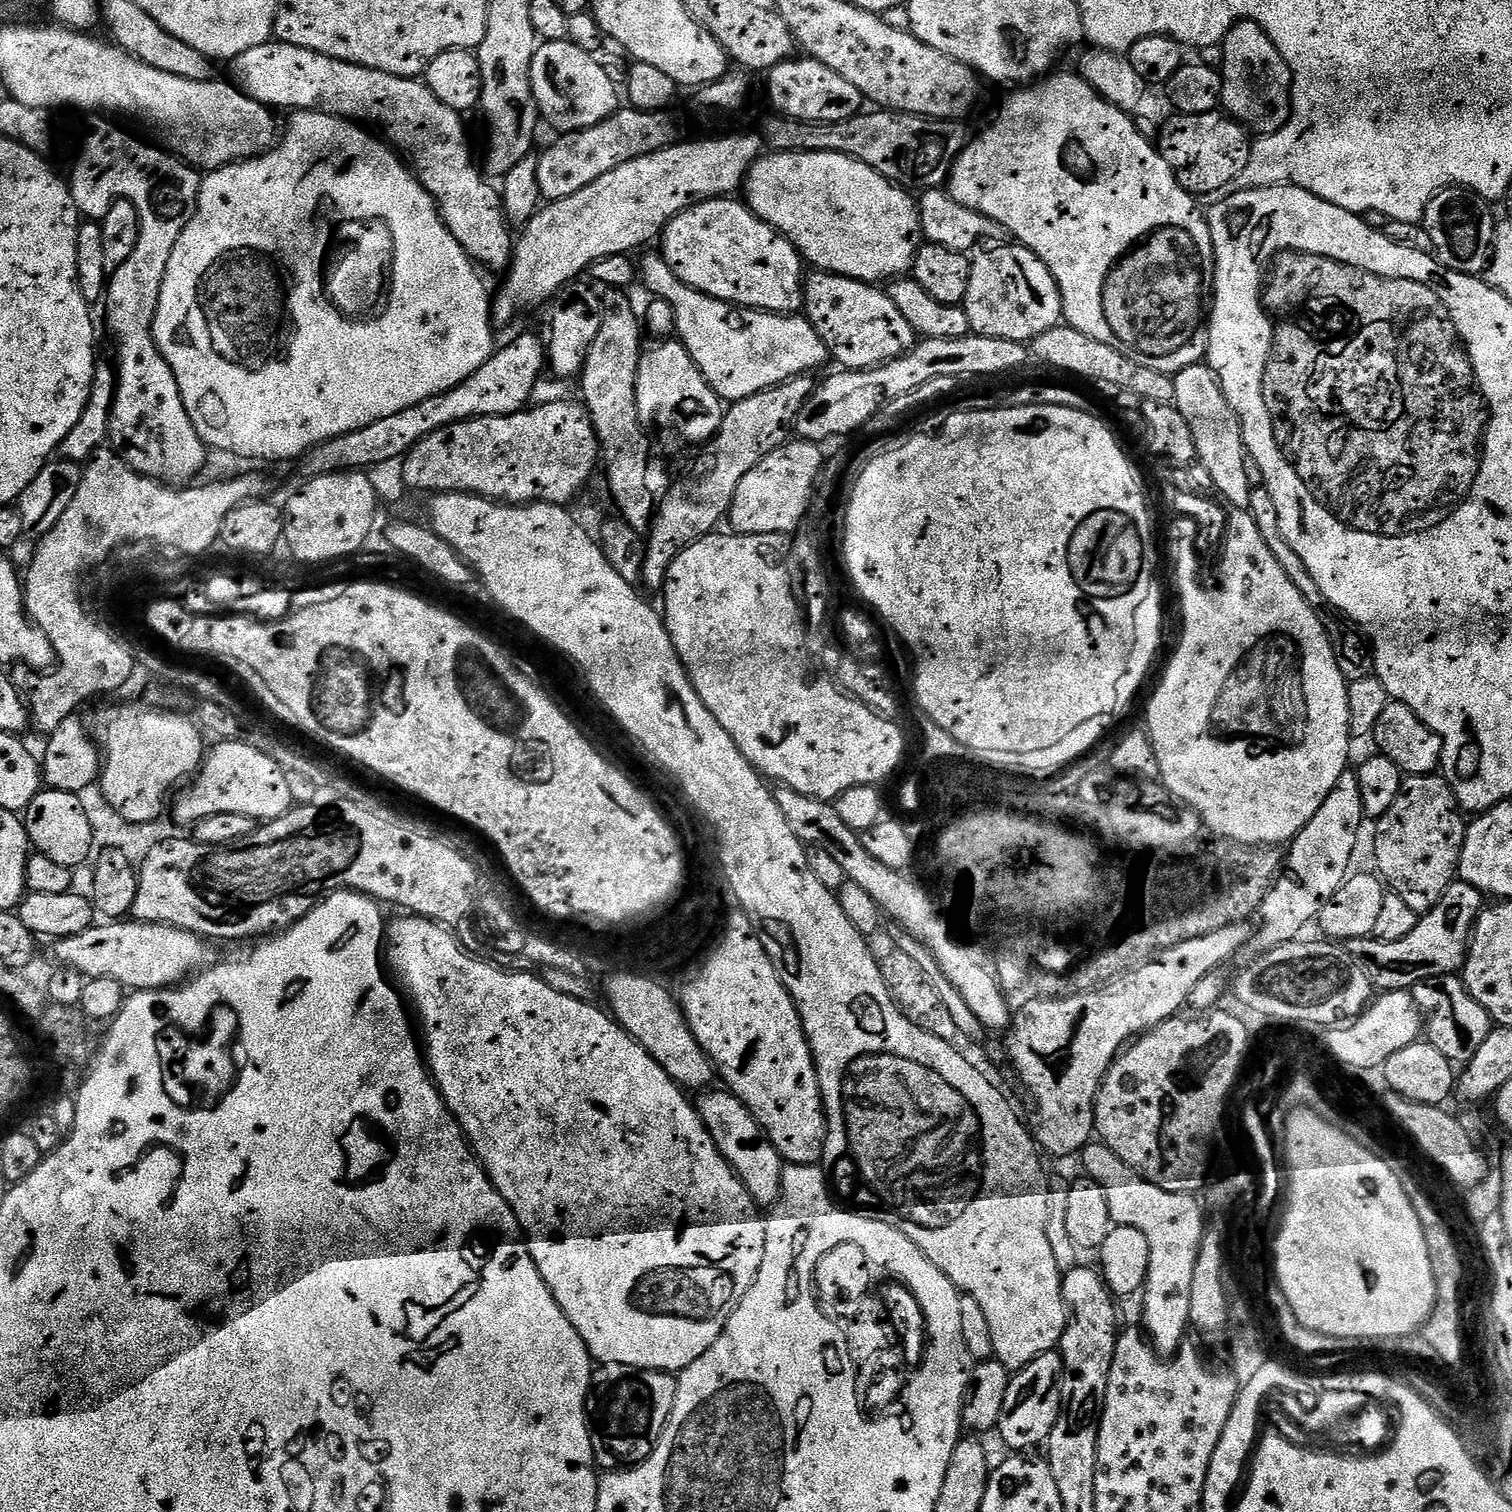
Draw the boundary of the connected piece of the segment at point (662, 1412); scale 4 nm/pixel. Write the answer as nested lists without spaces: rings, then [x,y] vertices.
[[[613,1364],[603,1369],[604,1373],[595,1377],[591,1392],[588,1393],[588,1418],[594,1433],[592,1447],[596,1450],[597,1465],[616,1470],[621,1466],[640,1464],[656,1448],[664,1433],[666,1422],[674,1406],[677,1377],[667,1372],[651,1372],[645,1368],[627,1368]]]

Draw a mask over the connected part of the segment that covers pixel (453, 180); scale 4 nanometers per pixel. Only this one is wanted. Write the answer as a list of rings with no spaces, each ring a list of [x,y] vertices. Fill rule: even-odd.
[[[275,38],[237,56],[234,67],[237,76],[235,79],[244,80],[243,91],[267,108],[288,108],[292,112],[325,112],[328,116],[341,116],[344,120],[363,122],[373,129],[381,128],[384,131],[383,139],[410,165],[420,185],[431,194],[450,234],[458,238],[458,242],[473,261],[500,273],[512,263],[514,229],[504,213],[504,203],[497,185],[492,185],[495,183],[485,175],[477,161],[476,164],[472,161],[472,148],[468,145],[468,132],[464,129],[465,117],[446,102],[440,101],[423,79],[395,76],[382,70],[358,66],[345,60],[330,58],[326,54],[318,54],[318,50],[306,50],[306,46],[294,46]]]

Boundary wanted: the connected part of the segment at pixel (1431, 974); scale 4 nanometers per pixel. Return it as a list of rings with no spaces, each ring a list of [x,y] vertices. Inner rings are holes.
[[[1453,882],[1436,905],[1429,912],[1423,913],[1417,919],[1414,930],[1400,938],[1398,942],[1382,942],[1365,938],[1363,940],[1347,941],[1348,957],[1363,970],[1373,989],[1385,992],[1402,992],[1412,989],[1423,980],[1437,980],[1440,976],[1450,976],[1459,973],[1464,966],[1464,959],[1468,957],[1468,945],[1472,938],[1472,929],[1476,926],[1476,919],[1486,907],[1485,893],[1479,892],[1474,886],[1463,882]]]

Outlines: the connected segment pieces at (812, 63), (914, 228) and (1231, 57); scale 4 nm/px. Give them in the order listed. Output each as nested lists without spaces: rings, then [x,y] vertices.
[[[811,58],[800,59],[786,60],[783,64],[771,68],[767,73],[768,100],[772,103],[771,111],[773,113],[794,120],[805,120],[811,124],[814,122],[842,122],[851,116],[861,115],[863,108],[860,107],[865,107],[866,101],[864,95],[853,84],[846,82],[846,78],[842,78],[842,74],[830,70],[830,66],[826,66],[822,62]]]
[[[772,152],[761,155],[752,165],[746,192],[747,188],[746,203],[754,215],[785,236],[813,269],[874,285],[913,271],[913,260],[922,243],[917,201],[911,191],[891,184],[861,160],[829,152]]]
[[[1253,20],[1236,21],[1224,36],[1223,48],[1223,111],[1257,137],[1269,136],[1286,126],[1292,113],[1292,71],[1264,27]]]

